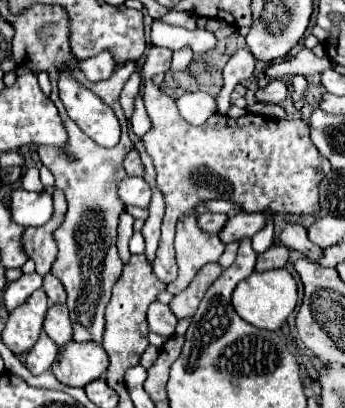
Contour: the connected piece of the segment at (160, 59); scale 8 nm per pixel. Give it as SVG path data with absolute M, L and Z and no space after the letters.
M151 48L147 54L147 60L143 64L143 82L151 80L157 72L167 72L171 64L171 50L169 48Z

